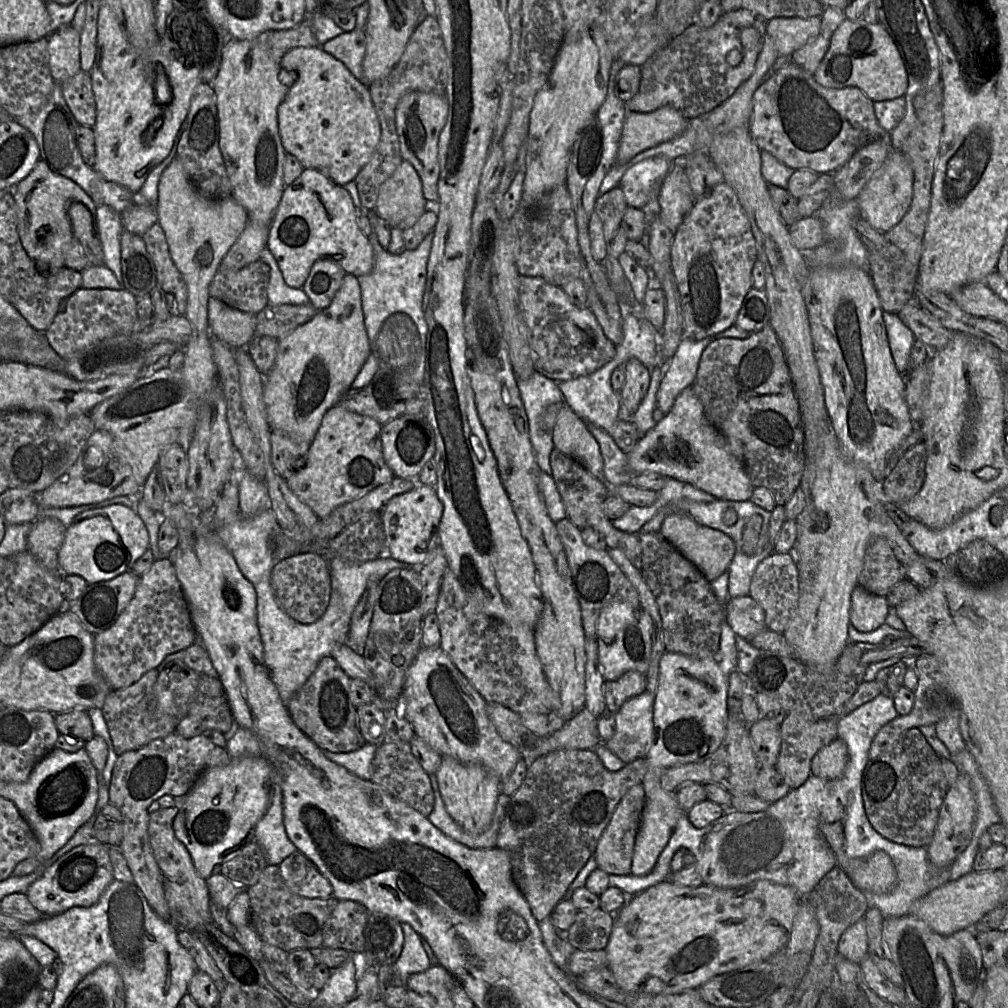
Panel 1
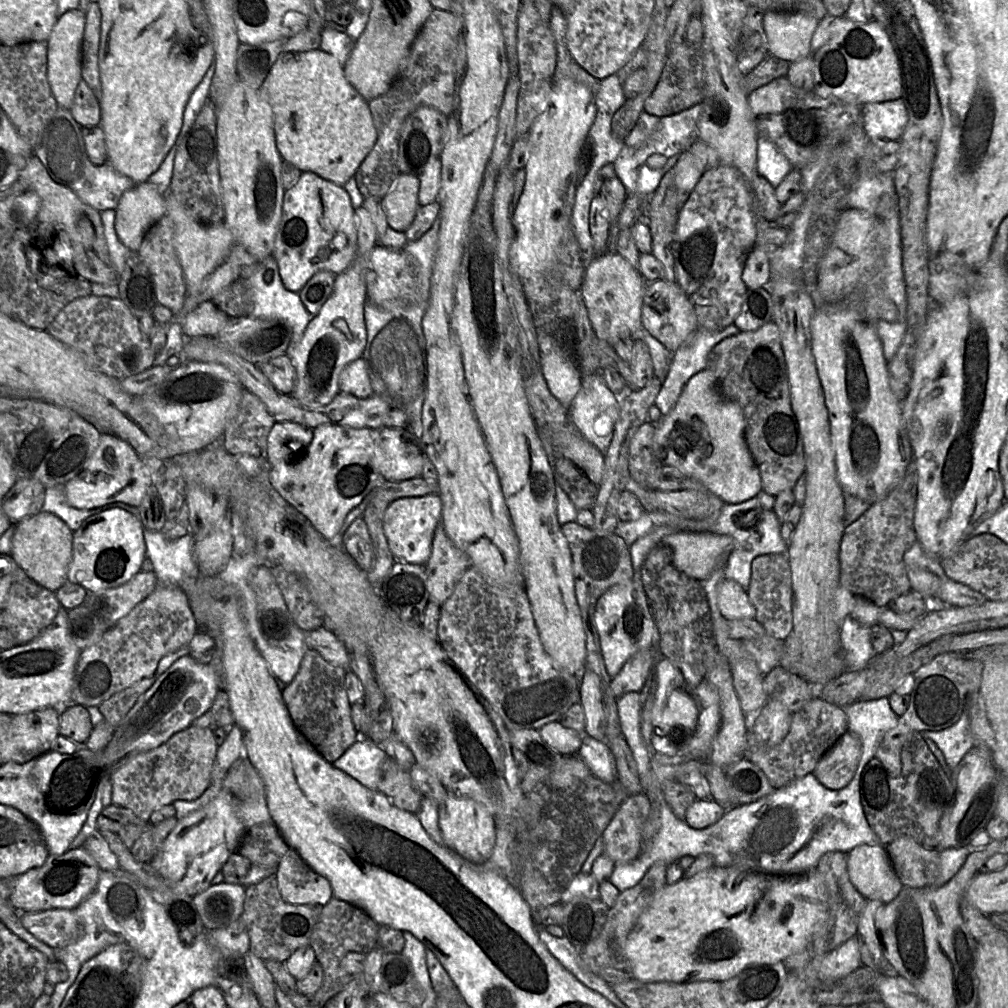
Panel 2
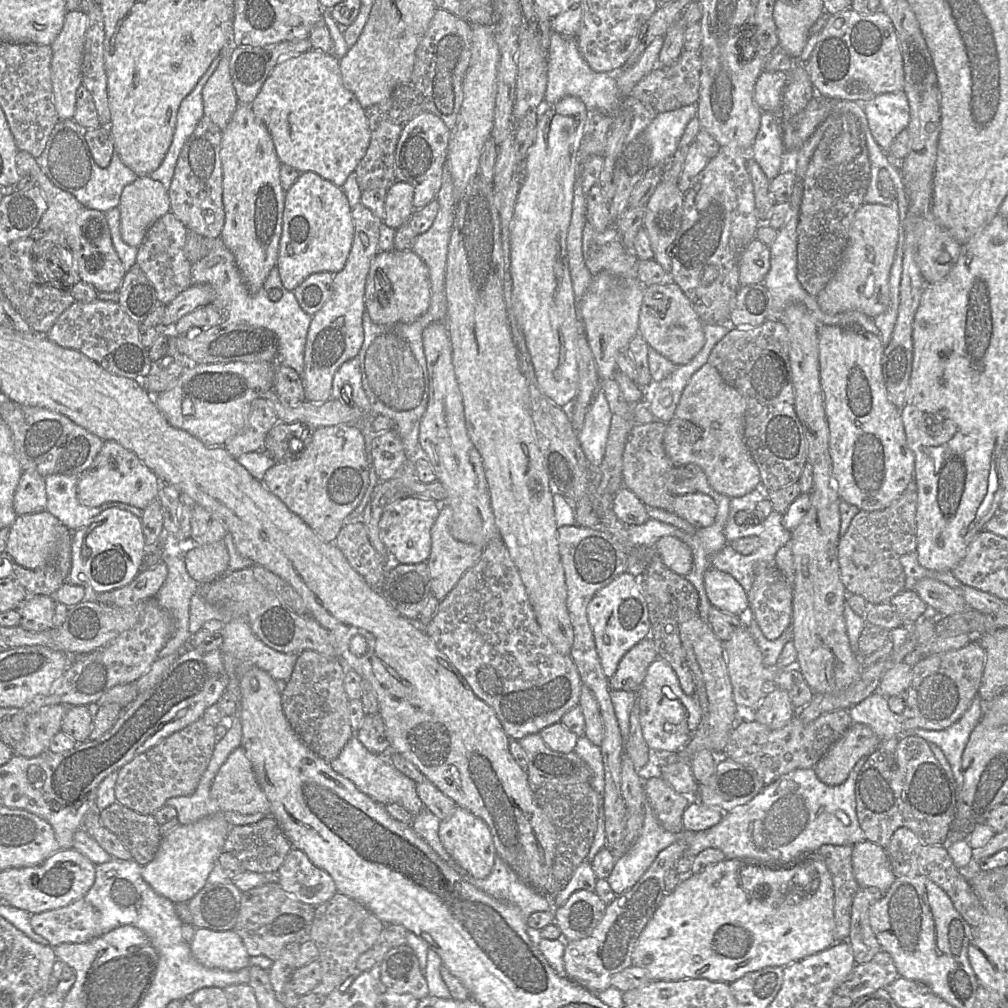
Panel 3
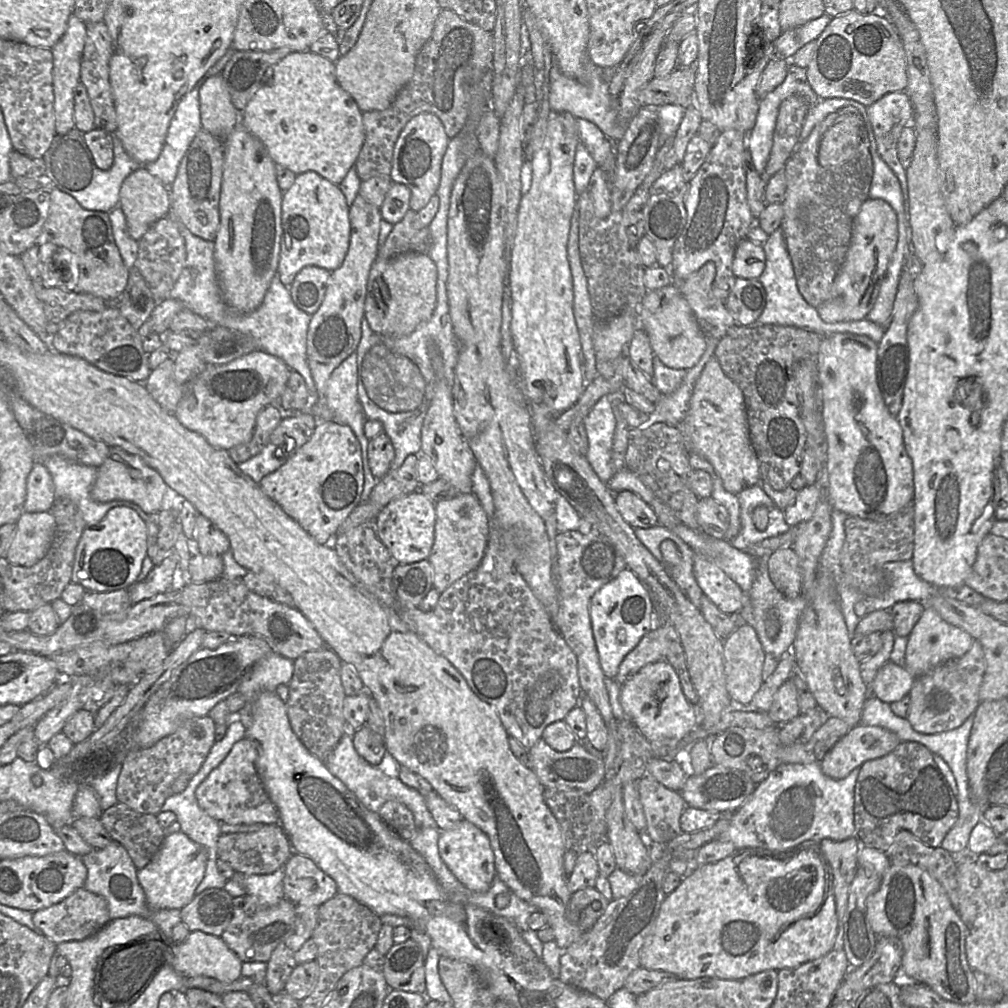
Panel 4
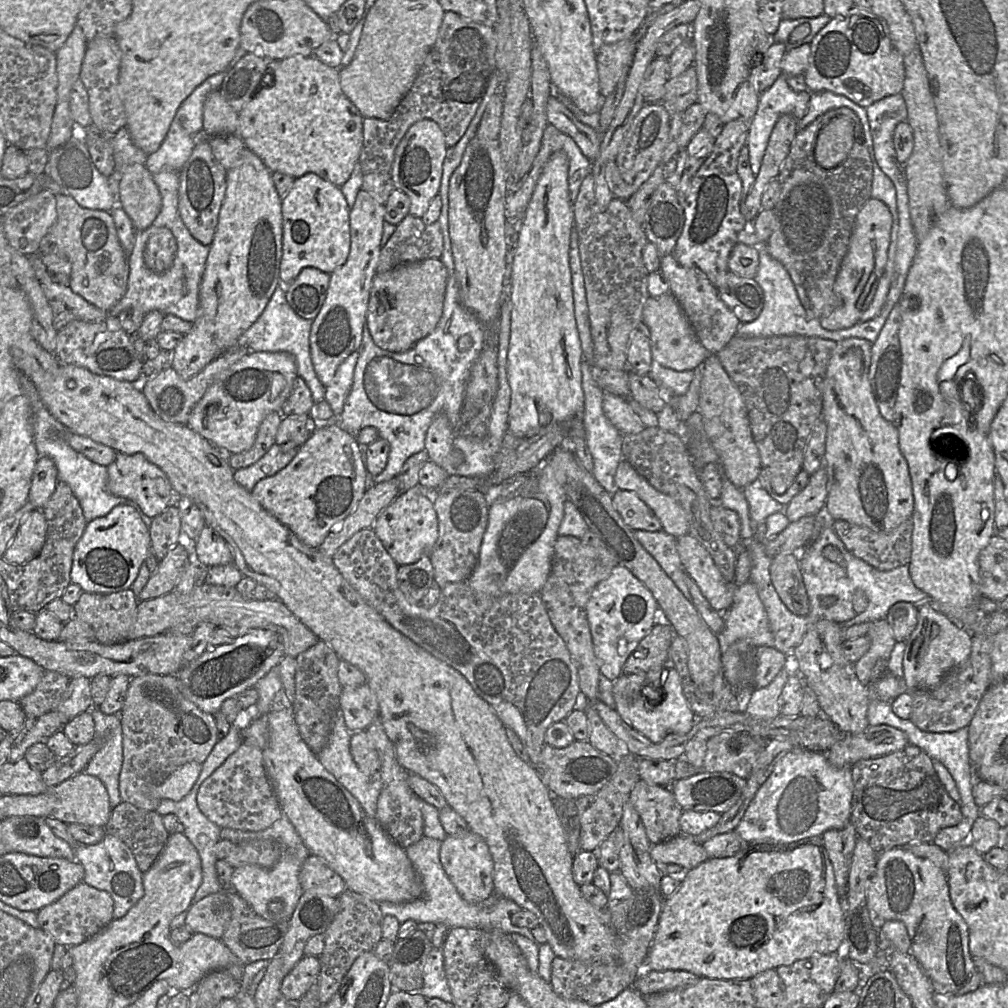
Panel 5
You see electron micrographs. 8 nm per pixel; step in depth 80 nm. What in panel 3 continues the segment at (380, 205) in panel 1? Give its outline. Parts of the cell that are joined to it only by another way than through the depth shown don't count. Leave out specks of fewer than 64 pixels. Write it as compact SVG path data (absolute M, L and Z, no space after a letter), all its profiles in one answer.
M395 181L387 190L383 222L394 229L408 222L415 210L414 187L407 182Z

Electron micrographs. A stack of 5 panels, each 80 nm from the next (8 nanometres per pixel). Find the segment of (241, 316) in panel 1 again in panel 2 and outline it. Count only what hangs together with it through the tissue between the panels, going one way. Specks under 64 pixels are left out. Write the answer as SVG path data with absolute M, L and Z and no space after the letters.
M210 300L201 303L183 318L178 319L184 335L187 338L192 338L198 336L214 337L225 325L228 318Z

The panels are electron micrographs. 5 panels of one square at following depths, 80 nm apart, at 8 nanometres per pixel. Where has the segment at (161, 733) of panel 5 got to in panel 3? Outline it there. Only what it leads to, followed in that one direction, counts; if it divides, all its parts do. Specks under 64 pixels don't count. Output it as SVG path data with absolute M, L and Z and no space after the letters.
M202 718L173 733L119 769L115 785L116 802L140 814L152 815L164 807L169 798L191 796L208 767L215 744L215 728L206 724Z

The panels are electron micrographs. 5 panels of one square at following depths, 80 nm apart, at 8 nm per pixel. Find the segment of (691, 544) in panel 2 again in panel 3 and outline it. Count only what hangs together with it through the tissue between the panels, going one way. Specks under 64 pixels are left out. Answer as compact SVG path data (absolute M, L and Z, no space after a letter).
M664 536L659 539L655 546L656 553L667 568L686 576L693 567L693 554L691 549L683 541L673 536Z

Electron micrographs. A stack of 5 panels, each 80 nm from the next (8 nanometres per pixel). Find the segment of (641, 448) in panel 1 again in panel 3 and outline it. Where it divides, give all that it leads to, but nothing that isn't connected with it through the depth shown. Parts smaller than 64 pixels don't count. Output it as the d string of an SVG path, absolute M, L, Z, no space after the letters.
M709 362L692 375L683 390L673 418L666 423L663 445L666 455L675 466L688 464L699 466L711 488L730 499L742 497L761 484L757 464L745 443L744 399L737 389L723 380L717 369Z

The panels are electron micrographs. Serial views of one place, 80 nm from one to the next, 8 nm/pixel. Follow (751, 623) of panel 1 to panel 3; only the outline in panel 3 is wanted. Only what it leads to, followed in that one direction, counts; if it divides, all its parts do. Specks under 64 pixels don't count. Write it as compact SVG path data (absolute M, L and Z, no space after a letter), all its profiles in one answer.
M709 568L704 576L705 592L711 605L732 615L749 610L748 593L730 574Z

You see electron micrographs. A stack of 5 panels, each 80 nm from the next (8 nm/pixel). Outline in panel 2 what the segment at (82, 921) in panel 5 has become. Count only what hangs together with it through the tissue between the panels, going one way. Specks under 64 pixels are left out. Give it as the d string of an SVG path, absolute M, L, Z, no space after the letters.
M74 909L21 913L20 920L34 937L54 949L74 943L83 934L83 926Z

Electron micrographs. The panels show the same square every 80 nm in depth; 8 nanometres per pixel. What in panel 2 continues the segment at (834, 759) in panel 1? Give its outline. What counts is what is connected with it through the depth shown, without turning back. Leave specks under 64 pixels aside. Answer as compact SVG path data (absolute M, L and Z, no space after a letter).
M847 730L820 758L812 773L829 789L843 788L853 777L861 753L860 738Z

